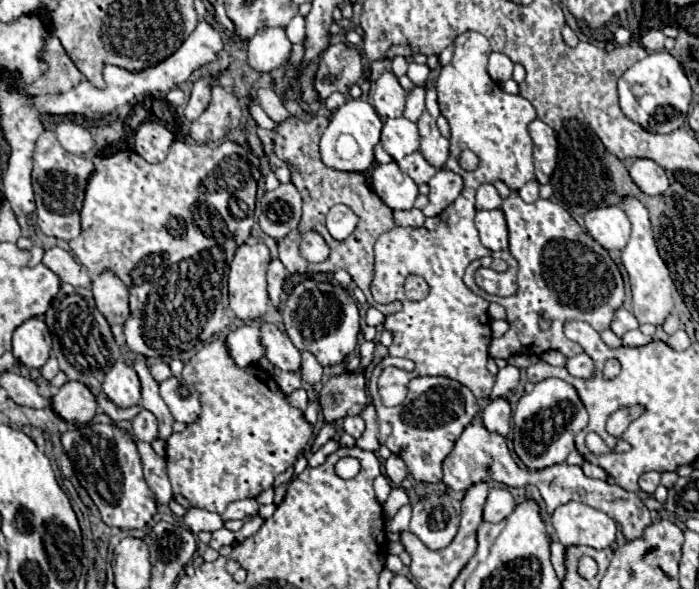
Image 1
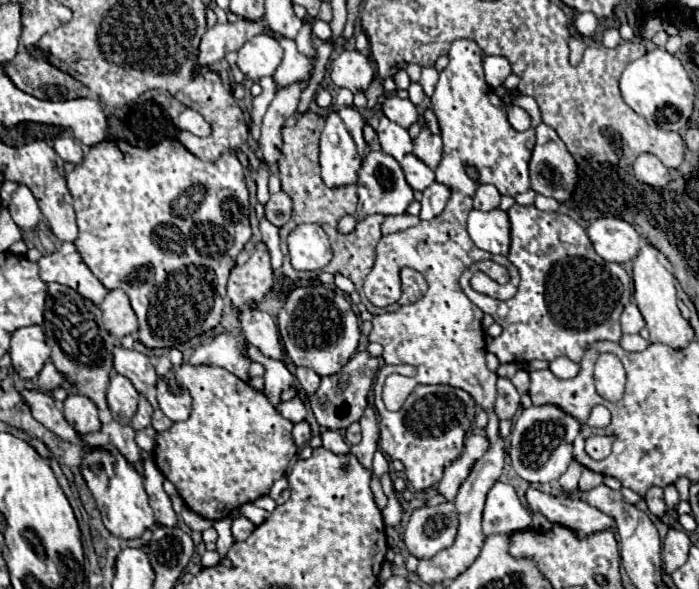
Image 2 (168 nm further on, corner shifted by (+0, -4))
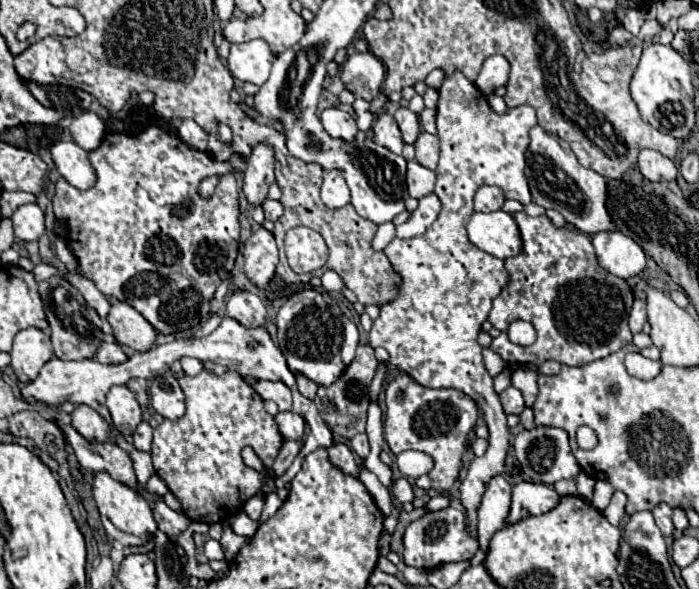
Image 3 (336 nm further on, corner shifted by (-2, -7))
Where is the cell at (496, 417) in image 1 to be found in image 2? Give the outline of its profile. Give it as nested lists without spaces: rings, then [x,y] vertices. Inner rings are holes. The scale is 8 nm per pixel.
[[[498,378],[497,389],[498,395],[496,404],[494,404],[494,412],[496,412],[498,420],[512,420],[520,406],[520,394],[508,378]]]

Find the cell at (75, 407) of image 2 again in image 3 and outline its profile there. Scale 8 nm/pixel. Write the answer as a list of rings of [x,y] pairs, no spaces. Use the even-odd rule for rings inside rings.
[[[78,405],[72,411],[72,427],[88,441],[92,443],[104,443],[110,437],[110,425],[98,415],[94,413],[94,409],[90,409],[88,405]]]

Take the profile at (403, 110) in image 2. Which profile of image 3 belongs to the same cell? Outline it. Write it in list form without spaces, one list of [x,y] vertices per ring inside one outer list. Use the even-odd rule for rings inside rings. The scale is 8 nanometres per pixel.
[[[400,107],[394,115],[400,131],[402,131],[402,141],[404,143],[414,143],[418,133],[420,133],[420,123],[418,123],[418,117],[410,111],[410,109],[404,109]]]

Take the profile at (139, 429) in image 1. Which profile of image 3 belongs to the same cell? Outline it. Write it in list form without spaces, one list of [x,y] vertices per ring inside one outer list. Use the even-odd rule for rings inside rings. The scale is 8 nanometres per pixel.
[[[130,379],[130,381],[126,383],[126,387],[136,395],[138,403],[140,403],[142,407],[148,405],[148,381],[146,381],[146,379]]]

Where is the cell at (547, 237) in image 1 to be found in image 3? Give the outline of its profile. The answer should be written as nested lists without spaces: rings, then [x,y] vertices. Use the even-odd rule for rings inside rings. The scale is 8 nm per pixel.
[[[520,211],[514,213],[514,219],[522,233],[524,251],[506,259],[510,281],[494,299],[488,315],[492,327],[500,329],[502,335],[492,339],[490,349],[498,353],[508,367],[530,363],[540,367],[548,359],[578,367],[630,345],[628,311],[634,301],[632,291],[624,279],[610,275],[598,265],[588,235],[556,229],[546,215],[530,217]],[[514,319],[526,319],[536,327],[538,339],[534,345],[520,347],[506,337],[506,329]]]

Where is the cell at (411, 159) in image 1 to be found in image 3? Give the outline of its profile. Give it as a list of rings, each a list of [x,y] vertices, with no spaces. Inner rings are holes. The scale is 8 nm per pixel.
[[[418,161],[408,163],[408,175],[406,175],[406,185],[408,185],[408,195],[414,199],[422,199],[434,191],[436,183],[436,173],[422,167]]]

